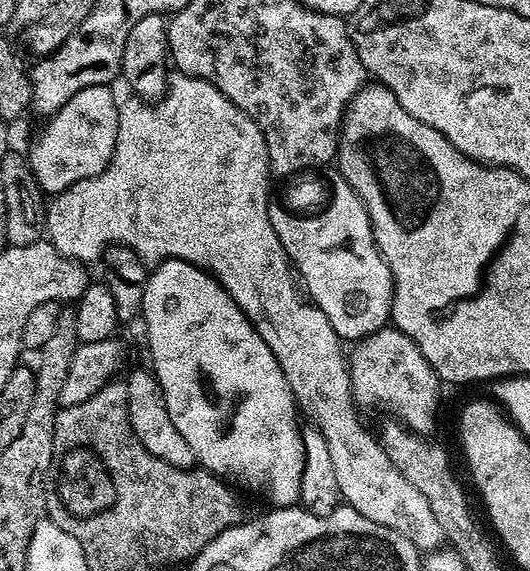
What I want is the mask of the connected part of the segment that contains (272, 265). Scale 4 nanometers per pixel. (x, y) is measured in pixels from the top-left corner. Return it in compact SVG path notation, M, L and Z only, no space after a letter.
M176 73L167 83L166 94L158 100L152 102L147 100L130 101L127 103L124 101L120 105L117 144L105 169L92 178L77 180L77 184L65 188L65 192L54 195L46 203L46 237L57 248L57 252L61 252L66 258L72 258L84 264L98 263L109 247L117 245L128 246L141 261L151 268L158 266L160 262L168 262L170 258L176 258L177 260L185 260L194 266L200 266L207 273L212 274L225 288L225 292L229 292L229 296L233 296L237 308L241 308L241 312L245 312L245 316L253 324L253 328L257 328L257 336L261 336L261 340L265 340L265 344L269 344L269 352L273 352L273 356L277 356L277 364L281 364L281 372L285 372L285 380L289 380L289 388L295 397L296 407L301 411L302 417L304 419L307 417L309 420L307 422L319 430L321 436L324 437L325 444L329 448L329 457L333 462L338 497L346 505L352 506L357 512L361 512L361 516L373 520L373 524L385 524L385 528L393 528L393 532L401 532L401 536L405 536L405 540L409 540L409 544L413 544L421 552L440 549L445 542L443 529L441 524L437 524L437 516L433 516L433 508L429 508L429 500L425 500L425 496L421 492L417 492L417 488L413 488L413 484L409 484L409 480L405 480L405 476L401 476L401 472L397 472L397 468L389 460L385 448L379 443L378 437L372 431L370 434L367 431L366 424L359 419L361 410L351 391L351 371L348 359L345 357L345 350L343 354L344 343L337 336L333 324L329 324L329 316L325 316L325 312L321 312L319 306L301 294L299 298L298 292L295 291L296 279L293 277L291 259L288 258L277 232L273 232L273 224L269 220L269 208L273 201L273 195L271 195L273 167L267 155L267 145L261 128L248 114L241 112L241 108L237 108L237 104L230 102L213 84L188 74Z

